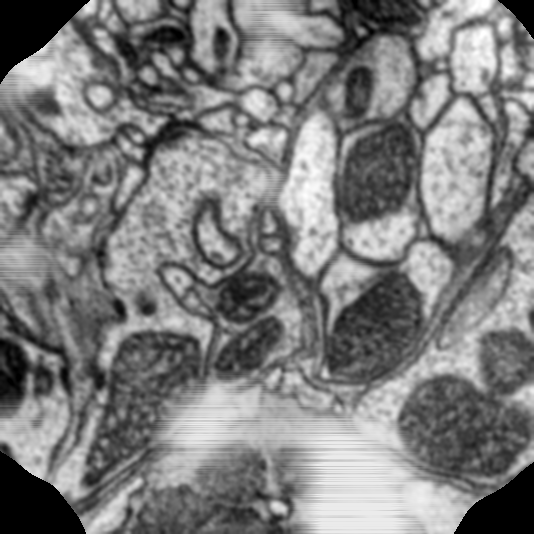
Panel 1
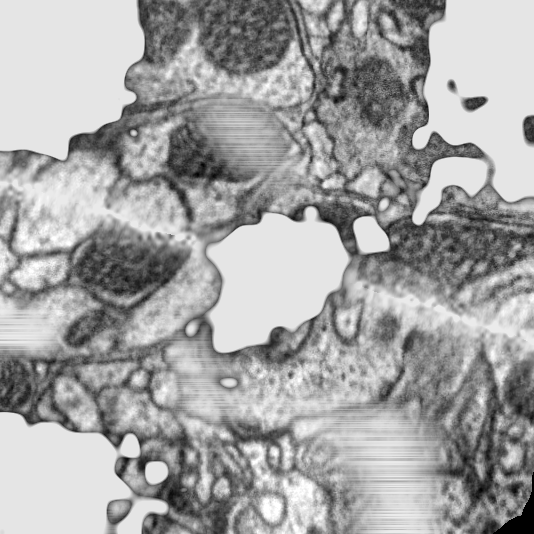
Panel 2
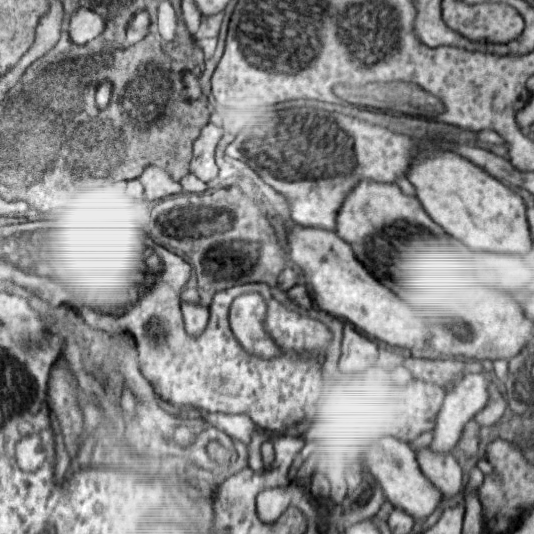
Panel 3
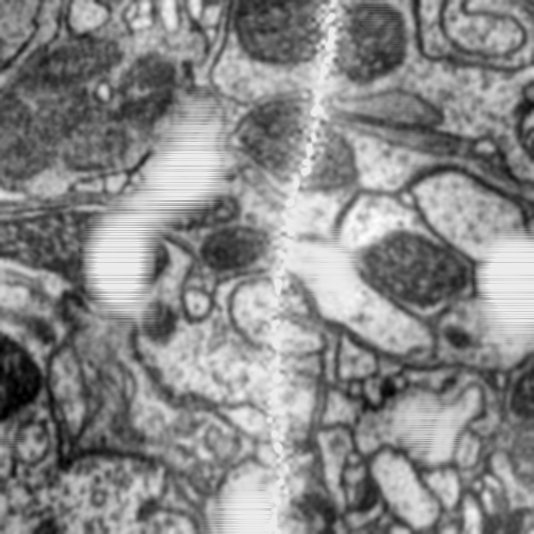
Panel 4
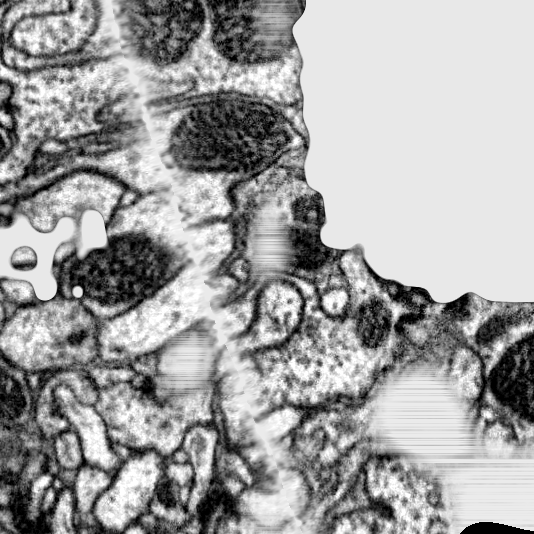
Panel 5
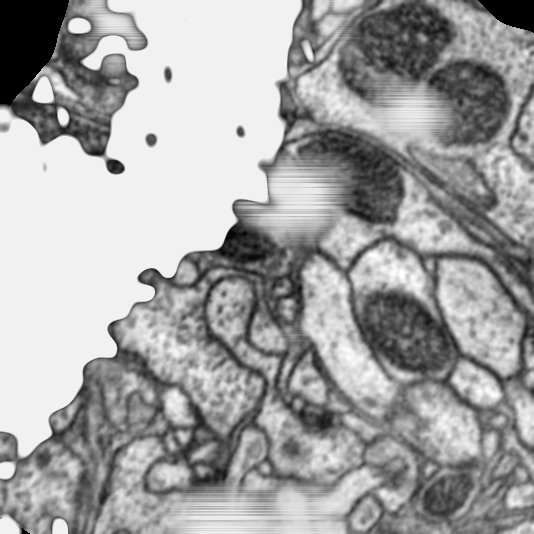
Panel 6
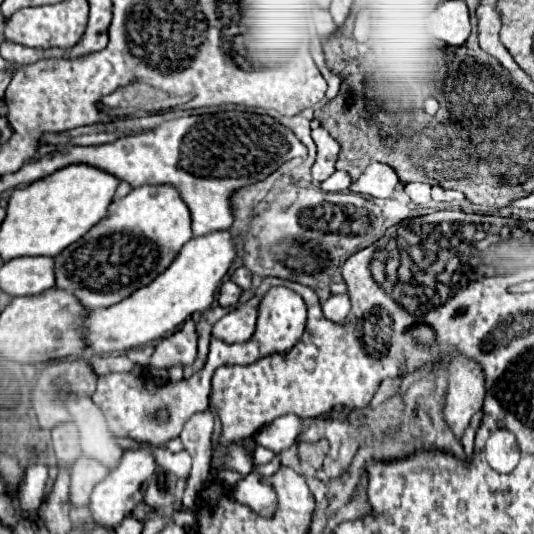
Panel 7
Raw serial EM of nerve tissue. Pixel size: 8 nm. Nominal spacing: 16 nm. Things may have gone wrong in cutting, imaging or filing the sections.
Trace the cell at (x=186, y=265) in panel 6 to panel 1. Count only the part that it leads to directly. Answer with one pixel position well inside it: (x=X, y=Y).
(x=179, y=282)

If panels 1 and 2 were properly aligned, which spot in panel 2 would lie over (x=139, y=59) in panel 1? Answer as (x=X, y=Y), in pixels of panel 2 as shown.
(x=217, y=506)

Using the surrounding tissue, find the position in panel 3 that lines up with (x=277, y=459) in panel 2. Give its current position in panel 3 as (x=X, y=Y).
(x=264, y=457)

